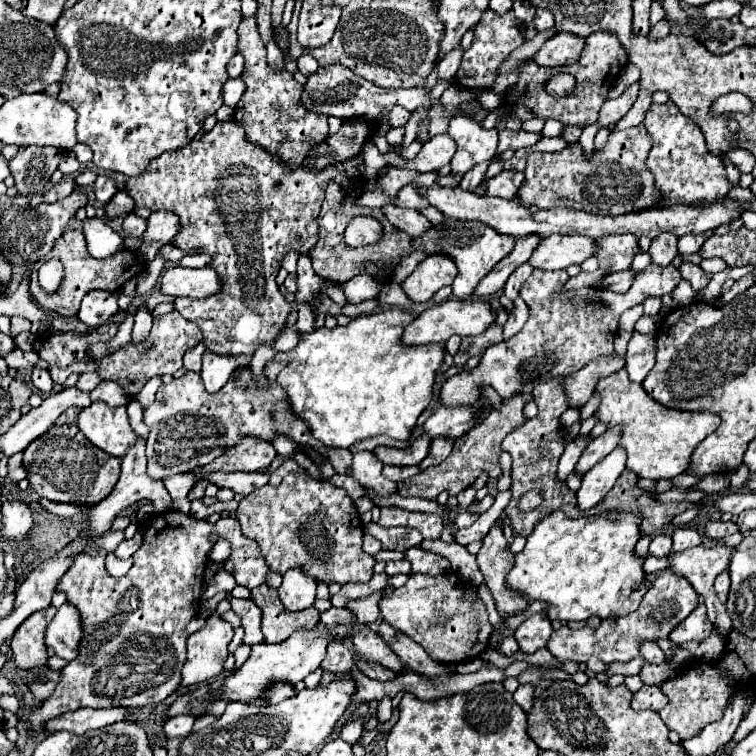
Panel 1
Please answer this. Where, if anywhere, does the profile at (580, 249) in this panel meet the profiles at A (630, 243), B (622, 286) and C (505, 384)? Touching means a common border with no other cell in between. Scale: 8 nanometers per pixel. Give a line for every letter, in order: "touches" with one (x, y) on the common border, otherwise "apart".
A: touches (596, 247)
B: apart
C: touches (549, 270)

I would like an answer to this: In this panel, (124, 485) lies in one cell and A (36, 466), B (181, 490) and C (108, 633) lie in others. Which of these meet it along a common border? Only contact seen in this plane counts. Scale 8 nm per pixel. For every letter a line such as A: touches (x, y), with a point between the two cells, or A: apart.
A: touches (113, 487)
B: touches (168, 493)
C: touches (163, 511)

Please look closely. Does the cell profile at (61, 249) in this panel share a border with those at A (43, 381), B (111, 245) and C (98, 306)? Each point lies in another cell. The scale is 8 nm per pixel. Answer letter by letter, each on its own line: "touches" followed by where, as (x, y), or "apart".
A: apart
B: touches (93, 256)
C: touches (92, 290)

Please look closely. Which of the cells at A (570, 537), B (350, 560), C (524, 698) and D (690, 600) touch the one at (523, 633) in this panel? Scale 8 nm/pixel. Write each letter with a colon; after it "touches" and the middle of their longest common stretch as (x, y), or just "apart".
A: touches (546, 617)
B: apart
C: apart
D: touches (549, 639)

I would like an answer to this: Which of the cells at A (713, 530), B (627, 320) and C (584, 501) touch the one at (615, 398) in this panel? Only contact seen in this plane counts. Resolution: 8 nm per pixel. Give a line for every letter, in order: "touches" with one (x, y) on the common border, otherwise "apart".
A: apart
B: apart
C: touches (626, 454)

